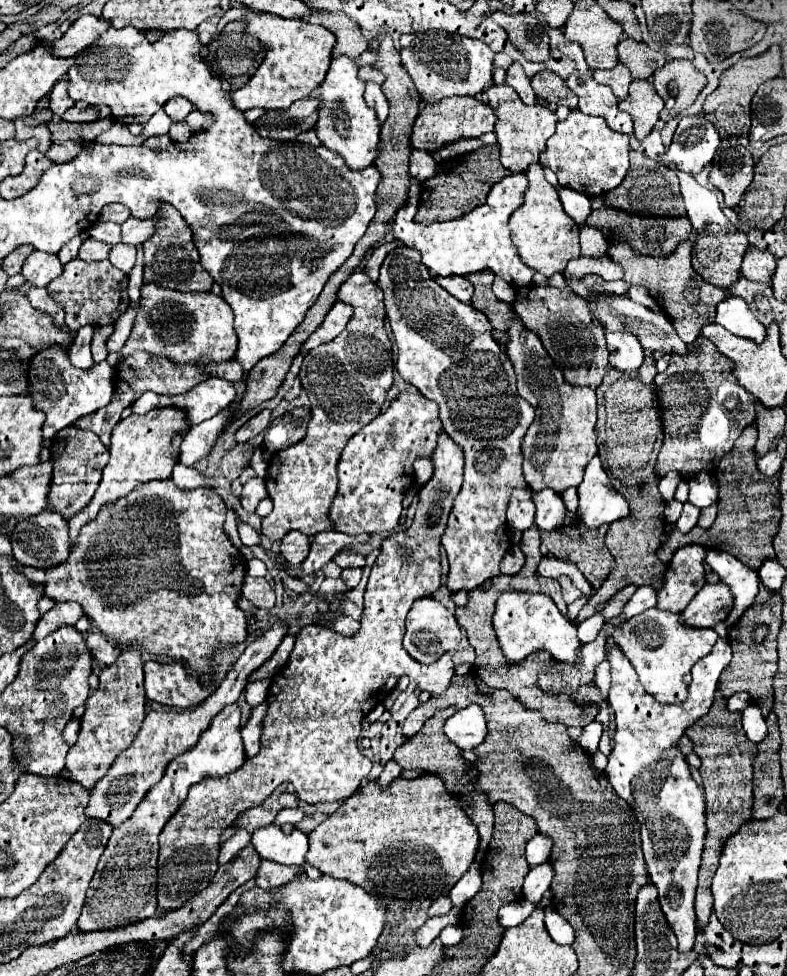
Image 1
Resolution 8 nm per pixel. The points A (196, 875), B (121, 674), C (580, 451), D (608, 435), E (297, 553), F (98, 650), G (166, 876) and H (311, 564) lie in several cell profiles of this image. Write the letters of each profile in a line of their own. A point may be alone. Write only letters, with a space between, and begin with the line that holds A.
A G
B
C
D
E
F
H

